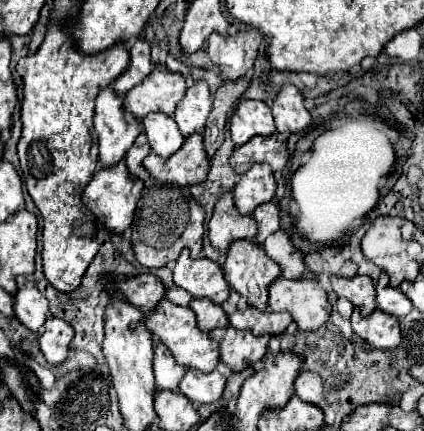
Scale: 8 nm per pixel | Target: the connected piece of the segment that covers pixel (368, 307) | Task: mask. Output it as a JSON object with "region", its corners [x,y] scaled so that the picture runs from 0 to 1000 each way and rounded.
{"region":[[[842,638],[828,647],[814,643],[781,643],[781,666],[795,680],[795,689],[823,694],[833,708],[851,717],[856,731],[870,731],[889,717],[884,698],[884,657],[866,638]]]}

